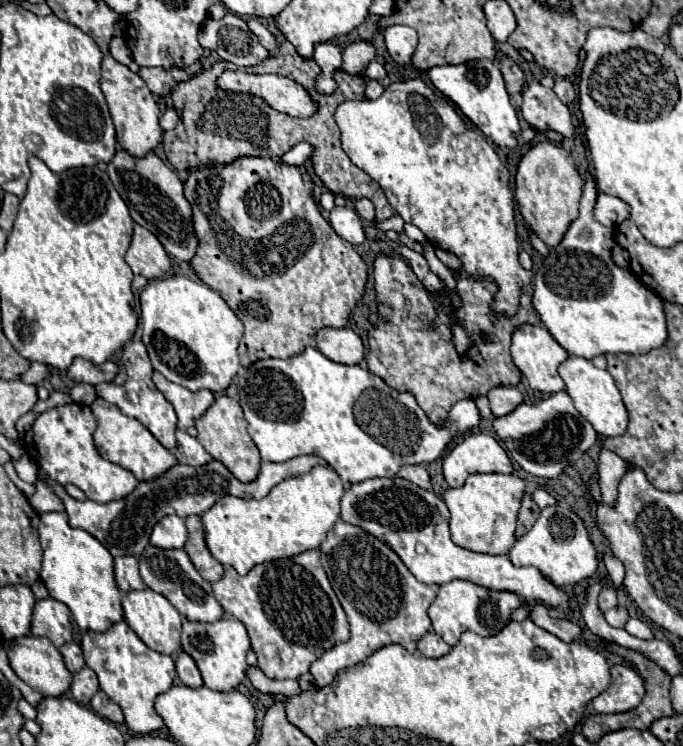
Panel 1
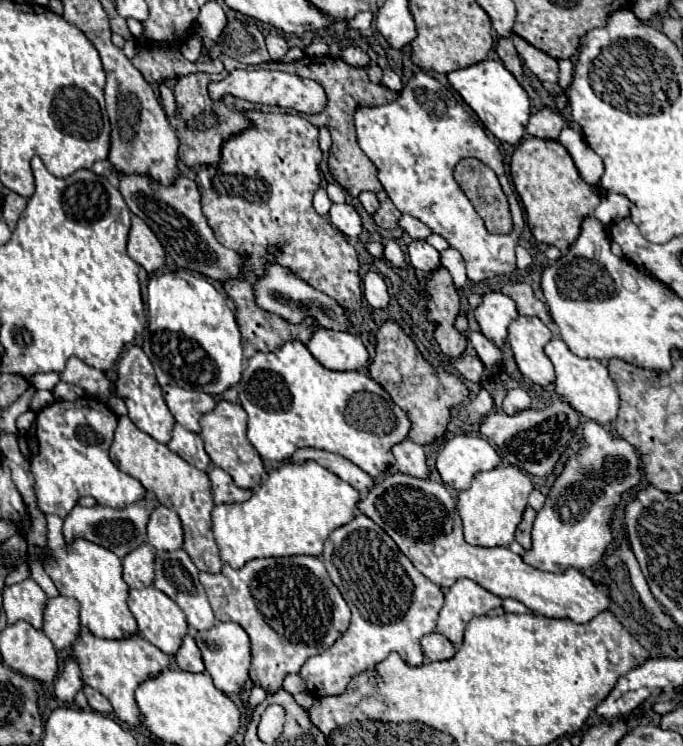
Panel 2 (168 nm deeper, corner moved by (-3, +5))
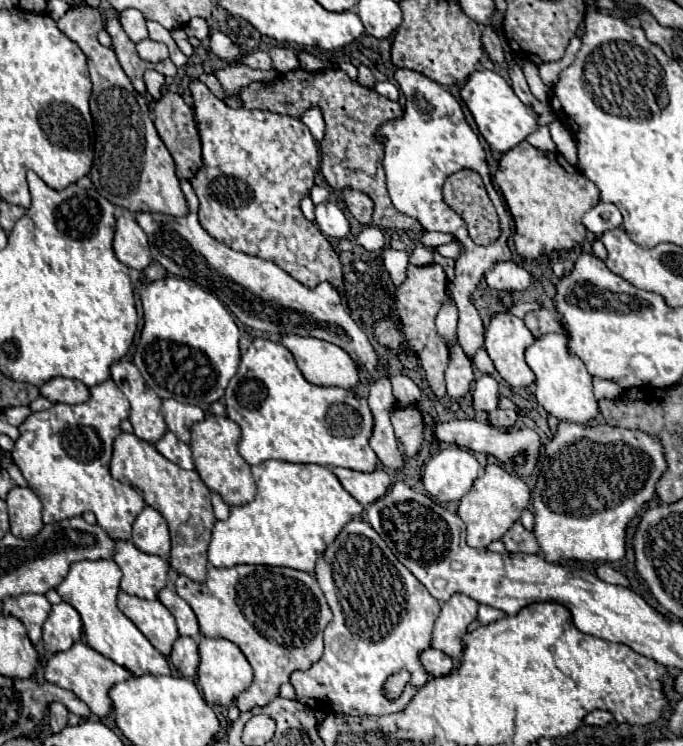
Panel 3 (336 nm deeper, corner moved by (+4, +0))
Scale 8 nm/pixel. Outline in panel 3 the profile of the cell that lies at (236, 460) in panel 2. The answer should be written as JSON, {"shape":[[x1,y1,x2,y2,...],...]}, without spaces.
{"shape":[[207,414,205,420,193,424,191,428,191,450,193,450,195,470,205,482,205,486,211,492,217,492,223,498,223,502,227,502,229,506,247,504,249,500,253,500,257,492,255,480,251,476,251,468,237,452,239,438,241,438,241,428,235,422,231,422,227,416]]}

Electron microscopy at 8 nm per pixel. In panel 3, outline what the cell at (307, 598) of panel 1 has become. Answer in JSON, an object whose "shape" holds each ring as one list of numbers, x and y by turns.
{"shape":[[207,566,205,584,195,584,187,576,175,578,175,592,191,606,199,630,205,638,225,638,239,646,249,660,255,678,237,698,239,710,269,704,291,672,307,670,323,654,323,630,333,618,331,608,315,580,307,572,275,566]]}

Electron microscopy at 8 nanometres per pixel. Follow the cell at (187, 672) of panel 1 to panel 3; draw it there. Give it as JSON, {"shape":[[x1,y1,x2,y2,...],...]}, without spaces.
{"shape":[[177,638,173,644,173,650,169,654,171,664,177,668,177,672,185,678,193,678,197,674,199,666,199,652,193,638]]}

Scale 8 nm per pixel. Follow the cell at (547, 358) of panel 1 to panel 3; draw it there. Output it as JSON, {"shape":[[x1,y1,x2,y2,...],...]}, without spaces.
{"shape":[[501,312,501,314,493,314,489,320,489,326,485,330,485,350,489,354,489,358,493,360,499,376,511,384,511,386,529,386,533,384,533,372,531,368,525,364,525,348,529,344,533,344,533,334,529,332,529,328,525,326,525,322,517,316,513,316,511,312]]}

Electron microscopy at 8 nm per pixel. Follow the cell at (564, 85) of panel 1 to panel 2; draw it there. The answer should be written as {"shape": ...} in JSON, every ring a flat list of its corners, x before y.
{"shape":[[512,35,512,43,518,51,518,55,522,57,524,65,528,65,528,69,540,79,540,81,548,81,548,83,558,83,558,61,550,55,546,55,544,51,532,47,526,39]]}

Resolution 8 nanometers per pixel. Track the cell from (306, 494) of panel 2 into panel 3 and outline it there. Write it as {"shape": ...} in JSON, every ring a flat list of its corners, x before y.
{"shape":[[267,460,251,466,257,496,245,506,233,506,227,520,217,520,209,544,209,562,217,568,237,564,281,566,313,572,317,558,337,538,343,526,363,514,363,506,341,486,327,466]]}

